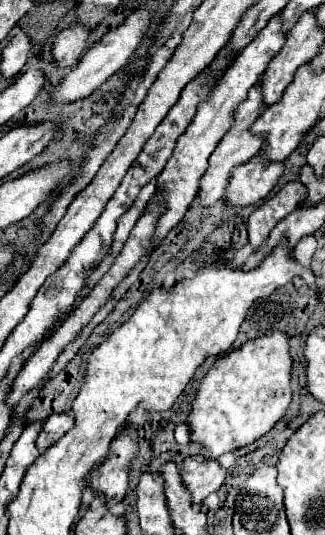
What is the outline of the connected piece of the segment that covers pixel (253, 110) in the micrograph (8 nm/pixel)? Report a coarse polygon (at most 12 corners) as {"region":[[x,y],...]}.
{"region":[[260,86],[234,110],[234,122],[200,178],[200,206],[224,196],[232,168],[262,148],[250,134],[264,112]]}

